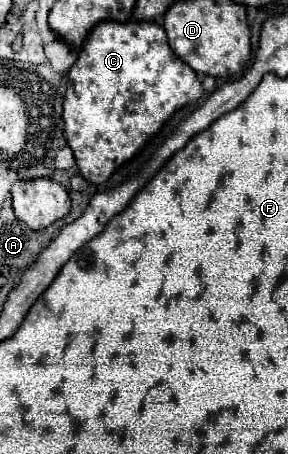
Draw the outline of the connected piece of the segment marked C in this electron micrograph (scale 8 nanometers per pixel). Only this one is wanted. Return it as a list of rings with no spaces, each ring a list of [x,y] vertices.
[[[101,21],[97,23],[79,49],[75,65],[67,73],[67,91],[63,101],[65,139],[73,149],[81,175],[91,183],[105,183],[111,173],[131,159],[151,135],[173,115],[173,111],[195,103],[203,95],[197,73],[181,61],[169,47],[167,33],[153,21]]]

